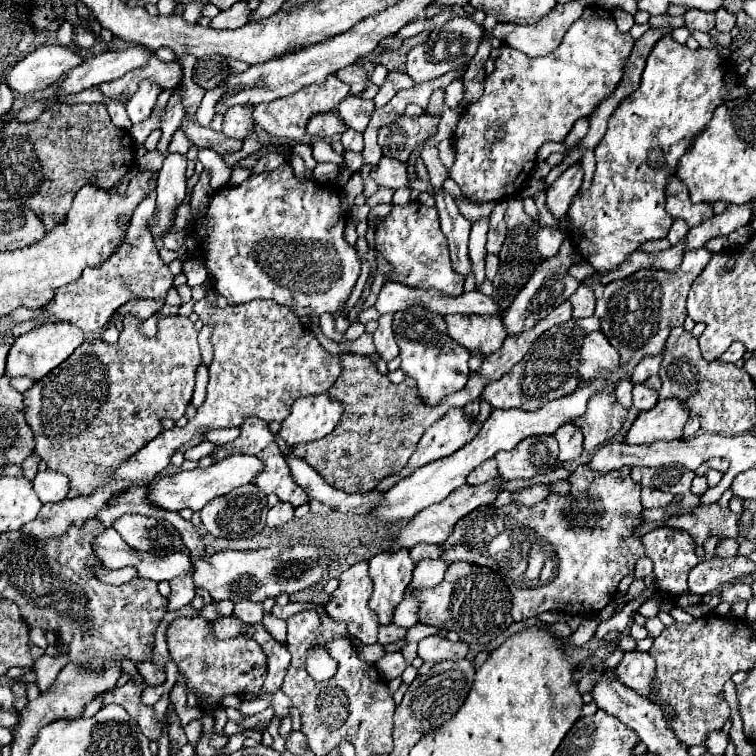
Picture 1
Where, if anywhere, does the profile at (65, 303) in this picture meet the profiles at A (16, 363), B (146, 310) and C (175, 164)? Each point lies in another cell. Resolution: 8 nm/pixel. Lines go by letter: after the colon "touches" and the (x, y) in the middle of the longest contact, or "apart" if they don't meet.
A: touches (63, 321)
B: touches (140, 299)
C: touches (147, 227)

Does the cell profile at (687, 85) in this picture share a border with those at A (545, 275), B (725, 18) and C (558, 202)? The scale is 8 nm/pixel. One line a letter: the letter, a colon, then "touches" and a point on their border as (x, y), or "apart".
A: touches (573, 242)
B: apart
C: touches (571, 200)

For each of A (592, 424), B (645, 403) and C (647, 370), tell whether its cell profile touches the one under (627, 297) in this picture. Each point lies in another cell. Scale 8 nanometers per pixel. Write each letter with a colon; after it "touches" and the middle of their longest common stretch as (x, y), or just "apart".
A: touches (618, 401)
B: touches (631, 394)
C: touches (639, 362)

